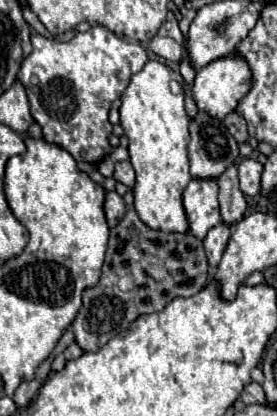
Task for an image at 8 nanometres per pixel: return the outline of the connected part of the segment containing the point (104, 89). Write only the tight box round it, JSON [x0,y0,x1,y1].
[17,25,147,163]

